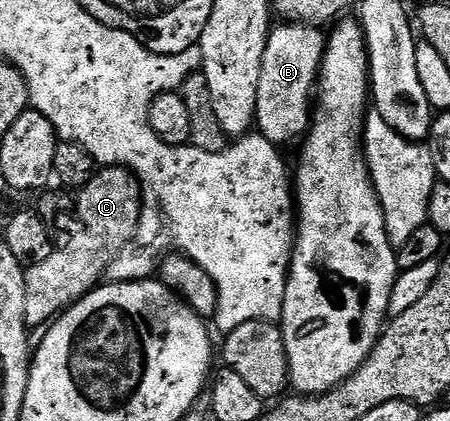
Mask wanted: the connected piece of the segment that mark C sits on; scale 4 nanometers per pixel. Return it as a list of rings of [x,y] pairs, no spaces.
[[[100,167],[94,178],[78,189],[77,196],[79,205],[75,212],[83,229],[73,233],[64,248],[56,247],[49,258],[26,269],[28,329],[42,329],[96,287],[139,225],[141,193],[128,168]]]

